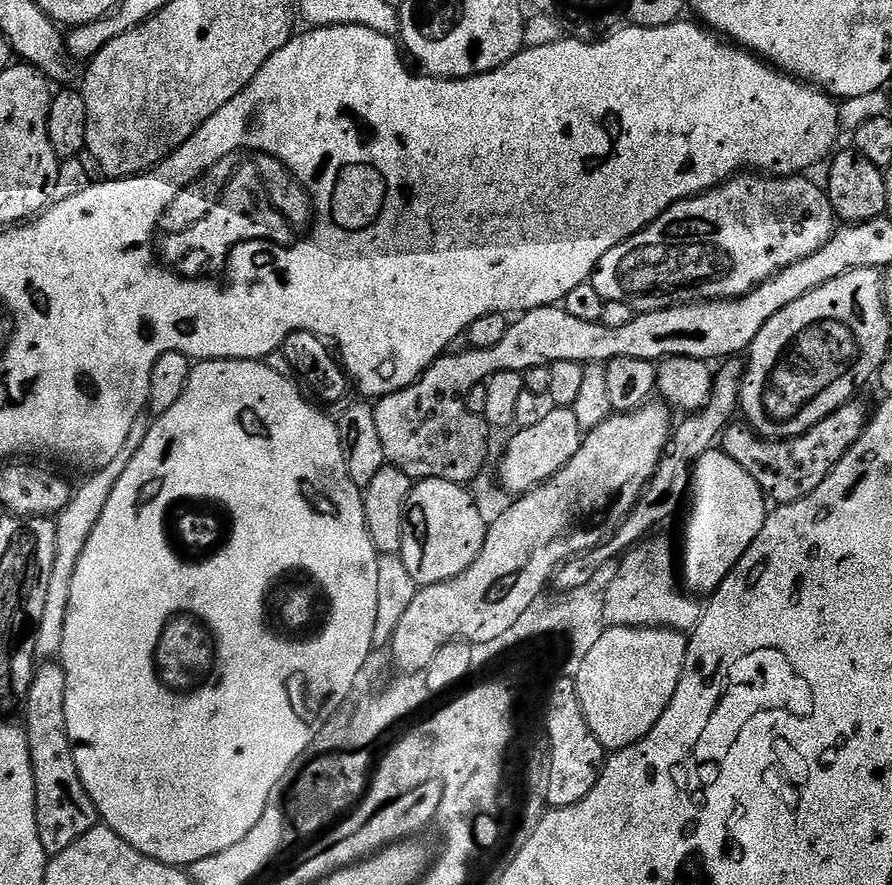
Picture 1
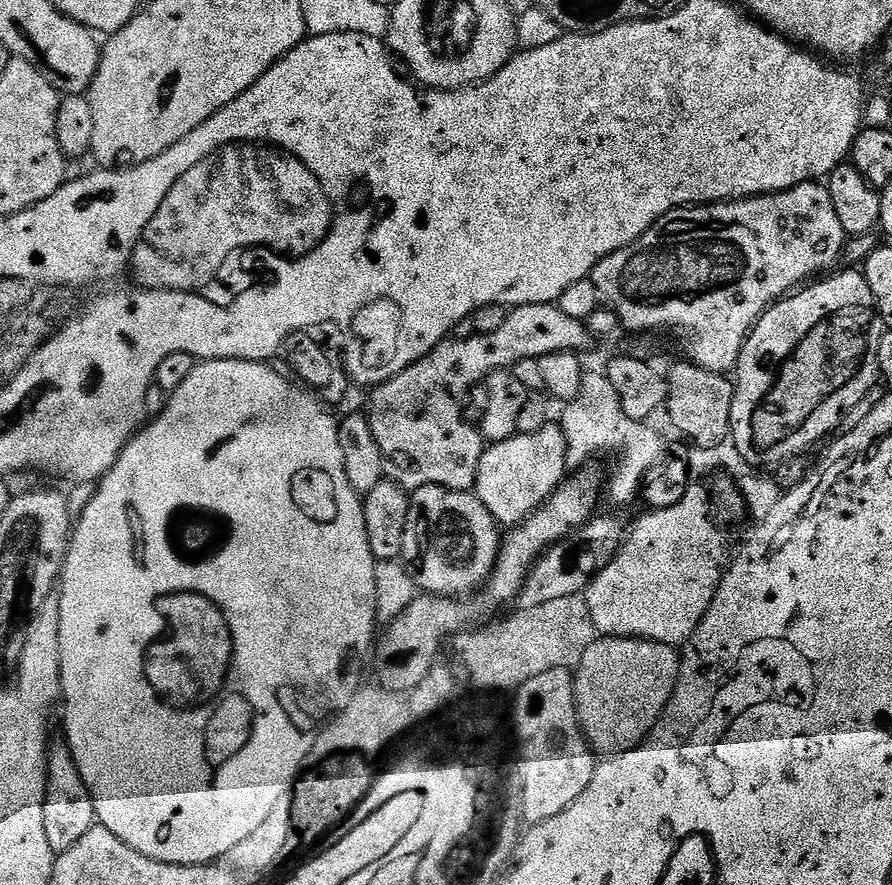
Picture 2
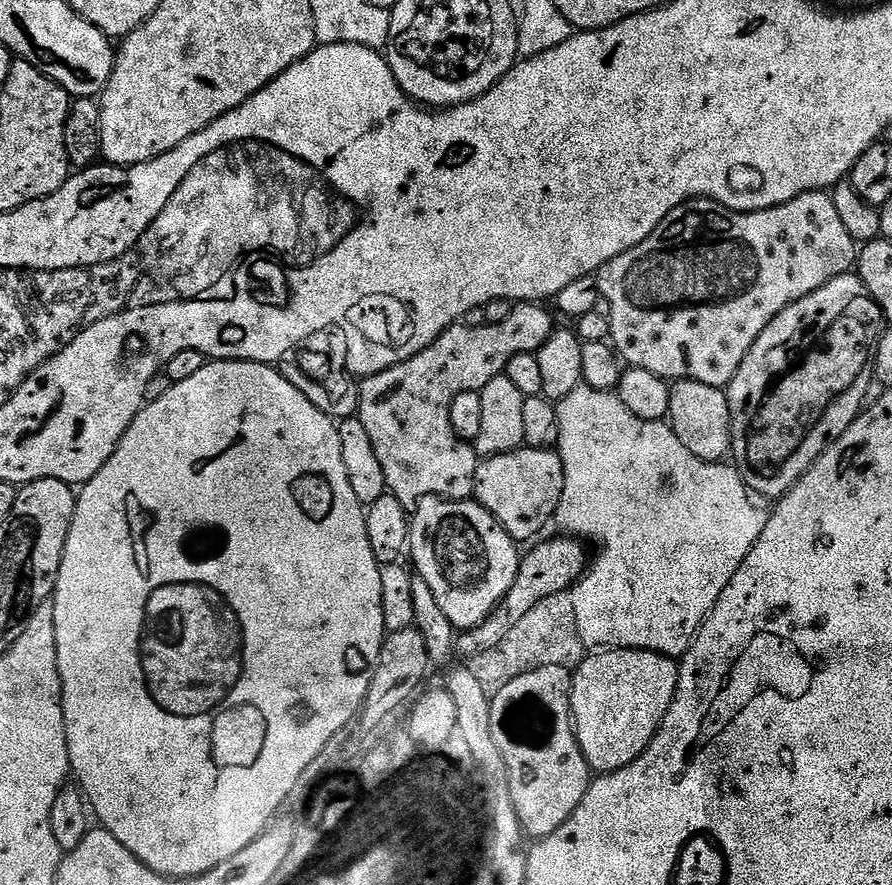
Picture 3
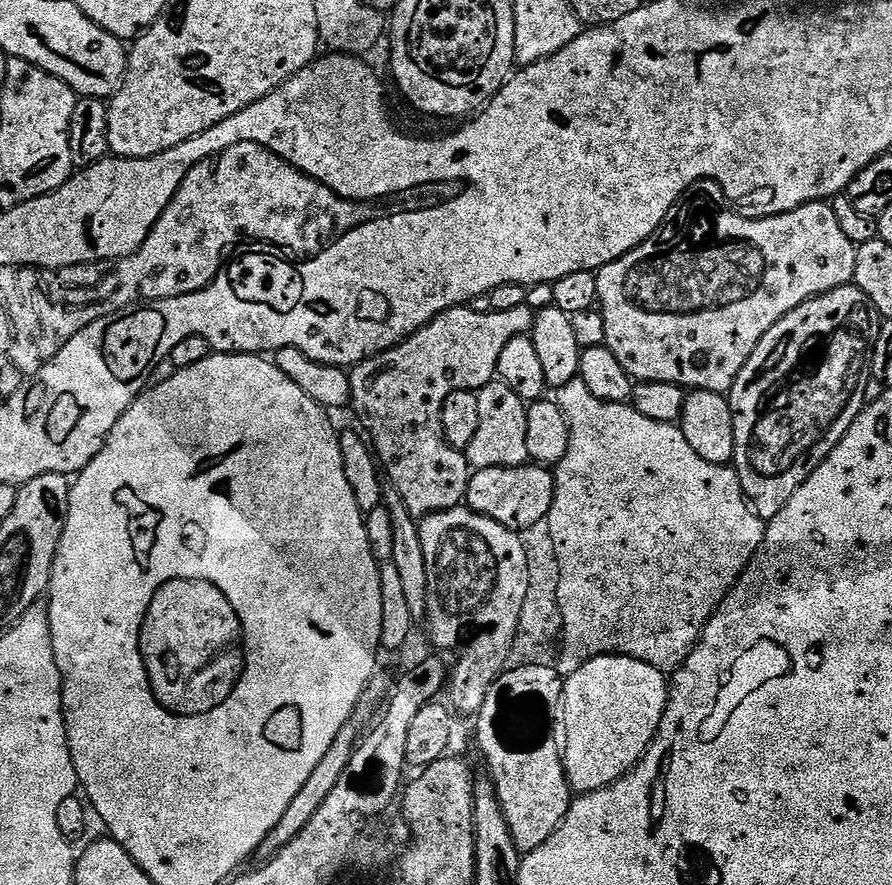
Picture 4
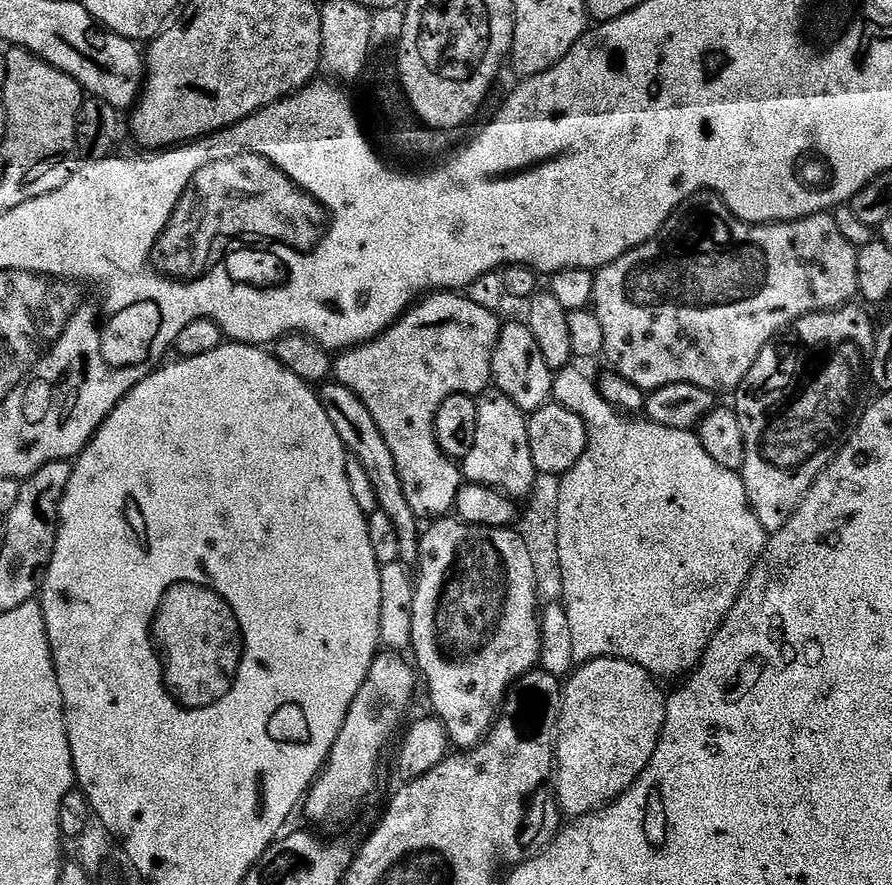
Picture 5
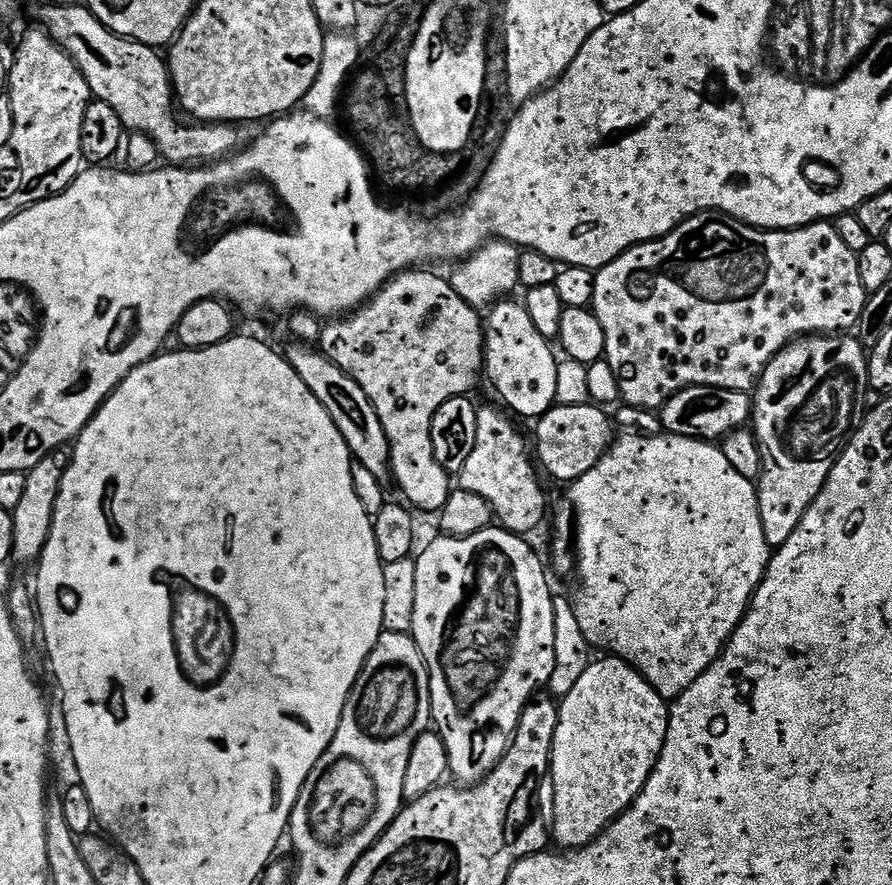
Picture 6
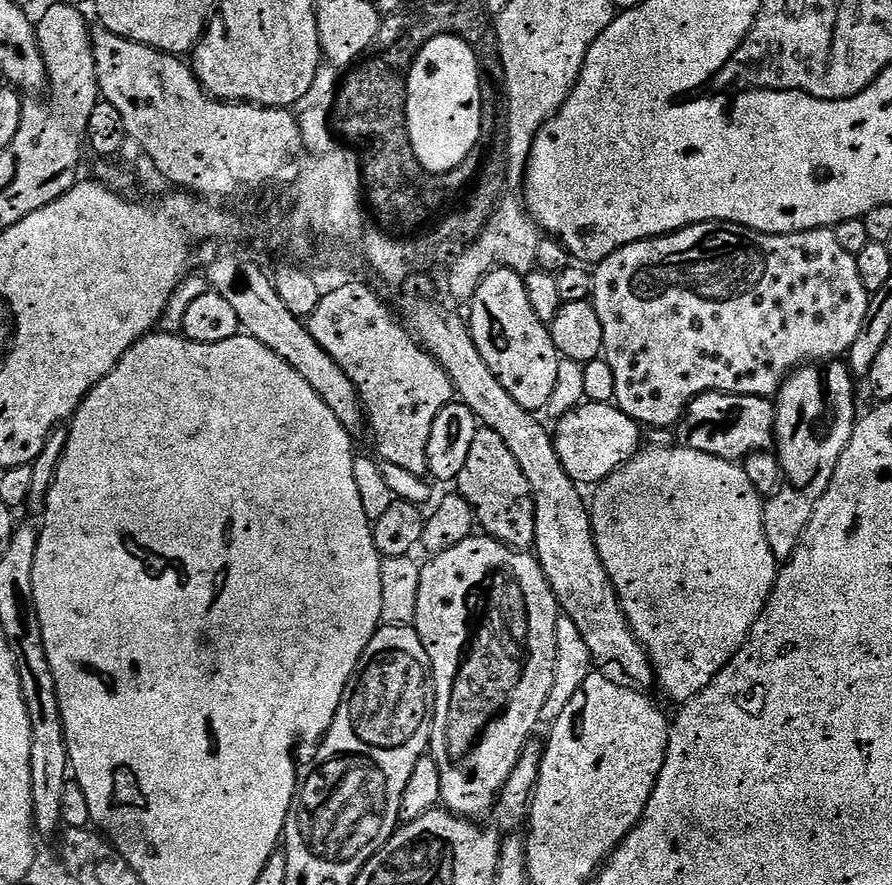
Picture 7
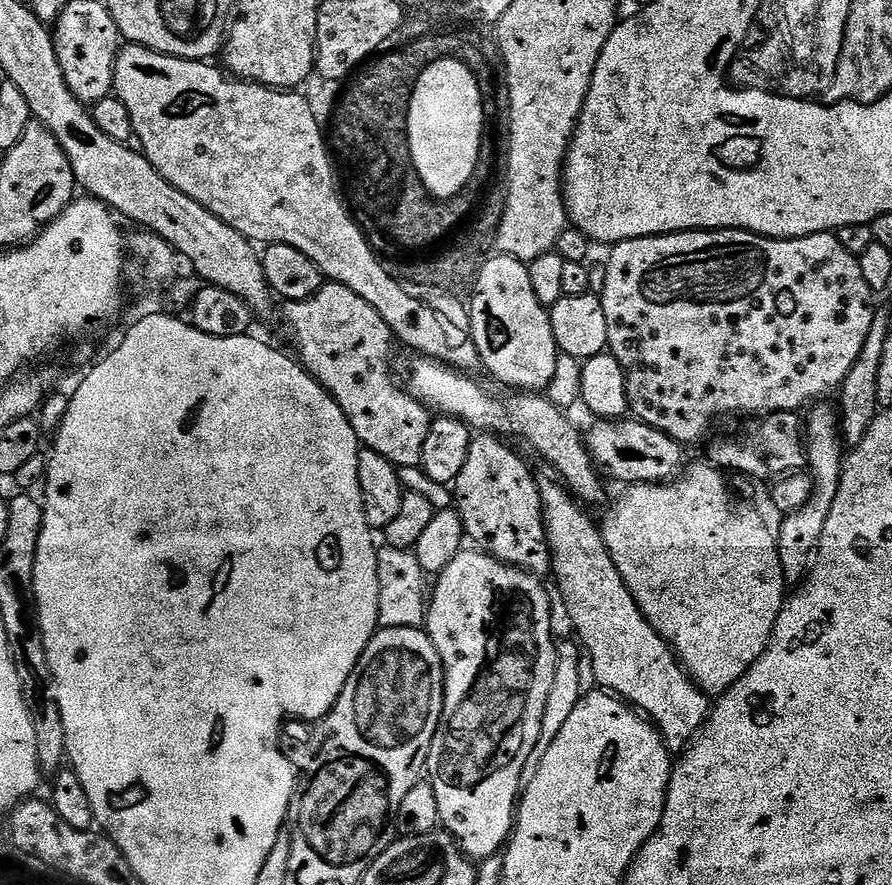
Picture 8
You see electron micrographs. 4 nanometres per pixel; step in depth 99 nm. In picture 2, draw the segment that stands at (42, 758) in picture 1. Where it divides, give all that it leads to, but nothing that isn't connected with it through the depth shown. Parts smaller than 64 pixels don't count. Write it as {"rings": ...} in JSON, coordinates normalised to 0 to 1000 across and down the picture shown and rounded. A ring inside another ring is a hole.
{"rings":[[[59,840],[54,846],[54,878],[52,879],[52,897],[47,911],[47,930],[52,937],[52,948],[56,950],[56,960],[64,965],[78,960],[96,938],[109,930],[108,916],[103,898],[92,884],[87,866],[81,855],[75,840]]]}

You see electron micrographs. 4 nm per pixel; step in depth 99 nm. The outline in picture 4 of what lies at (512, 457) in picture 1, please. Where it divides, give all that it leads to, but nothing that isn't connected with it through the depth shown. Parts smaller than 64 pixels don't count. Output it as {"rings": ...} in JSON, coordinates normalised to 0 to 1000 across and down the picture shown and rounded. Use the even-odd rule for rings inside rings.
{"rings":[[[595,522],[575,529],[536,529],[525,539],[524,573],[567,594],[574,601],[589,601],[613,588],[623,557],[622,537],[613,528]]]}

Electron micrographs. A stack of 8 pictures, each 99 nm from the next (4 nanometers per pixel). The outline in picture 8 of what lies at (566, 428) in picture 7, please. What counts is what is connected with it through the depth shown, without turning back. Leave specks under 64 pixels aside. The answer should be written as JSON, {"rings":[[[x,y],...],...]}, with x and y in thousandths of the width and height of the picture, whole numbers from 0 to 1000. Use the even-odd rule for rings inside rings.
{"rings":[[[673,472],[667,478],[668,480],[657,488],[659,511],[669,530],[678,539],[687,538],[688,541],[696,542],[696,548],[748,545],[761,538],[768,528],[768,507],[756,495],[742,490],[742,486],[730,484],[712,472]]]}

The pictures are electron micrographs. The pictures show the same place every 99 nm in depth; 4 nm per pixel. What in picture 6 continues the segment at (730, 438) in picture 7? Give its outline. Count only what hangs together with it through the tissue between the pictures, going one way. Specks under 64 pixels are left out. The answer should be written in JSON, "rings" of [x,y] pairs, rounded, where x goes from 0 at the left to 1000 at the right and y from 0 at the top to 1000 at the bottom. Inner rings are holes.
{"rings":[[[774,436],[756,444],[738,463],[740,479],[746,489],[751,493],[793,497],[795,499],[811,498],[813,493],[835,482],[843,472],[843,447],[837,443],[797,438],[796,436]]]}

